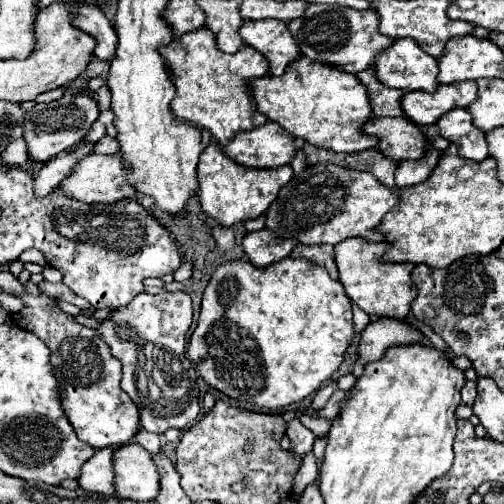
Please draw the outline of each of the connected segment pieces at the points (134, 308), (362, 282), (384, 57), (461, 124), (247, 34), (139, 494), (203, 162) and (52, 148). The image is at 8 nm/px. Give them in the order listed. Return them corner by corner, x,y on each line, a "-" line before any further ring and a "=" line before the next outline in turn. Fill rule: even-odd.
163,292
163,294
137,294
125,308
111,310
111,314
99,322
99,336
111,348
111,354
123,364
121,388
129,392
131,400
141,408
141,426
147,432
163,434
167,428
187,430
199,416
199,388
195,366
187,358
187,330
191,328
193,306
191,296
185,292
-
177,404
177,410
169,410
=
349,238
335,246
335,262
339,268
339,282
347,296
367,314
393,316
403,320
411,312
411,302
417,296
417,288
411,280
415,264
409,262
383,262
389,242
367,242
363,238
=
413,38
395,40
375,62
377,78
389,88
401,88
405,92
427,88
435,92
437,86
417,86
417,84
439,84
439,62
437,58
421,52
=
455,108
437,120
437,128
443,138
459,146
459,154
473,162
483,162
489,156
485,132
473,124
473,116
467,108
=
283,20
245,22
239,32
245,44
253,46
269,60
269,72
273,76
283,76
285,68
301,56
301,50
=
121,446
113,466
117,472
115,490
121,498
129,498
133,502
153,502
161,492
159,472
153,464
153,456
143,446
=
211,142
197,164
197,180
199,188
195,196
201,202
201,208
205,214
221,222
223,226
233,226
237,222
245,222
251,218
261,216
271,202
277,198
281,186
285,186
293,178
291,166
281,166
275,170
257,170
257,168
247,168
231,160
217,142
=
79,90
79,92
67,92
63,94
63,98
49,102
49,104
37,104
33,110
27,112
25,116
25,132
23,138
27,140
27,154
29,160
35,162
47,162
53,156
57,156
59,152
79,144
91,124
99,118
99,106
93,100
93,96
87,90

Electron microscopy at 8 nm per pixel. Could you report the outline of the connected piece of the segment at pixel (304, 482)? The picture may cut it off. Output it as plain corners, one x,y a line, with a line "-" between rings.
311,450
311,452
307,452
303,456
303,464
299,468
299,474
295,476
295,484
293,484
295,496
301,496
301,492
305,490
305,486
309,486
317,478
317,472
319,472
317,470
317,460
315,460
315,454

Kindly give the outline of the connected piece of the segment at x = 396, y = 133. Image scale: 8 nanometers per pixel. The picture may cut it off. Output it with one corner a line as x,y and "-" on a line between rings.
369,118
363,132
379,138
379,150
385,156
401,160
421,160
427,152
423,130
407,118

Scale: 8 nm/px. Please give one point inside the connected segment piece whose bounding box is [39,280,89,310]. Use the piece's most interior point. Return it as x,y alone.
59,291

